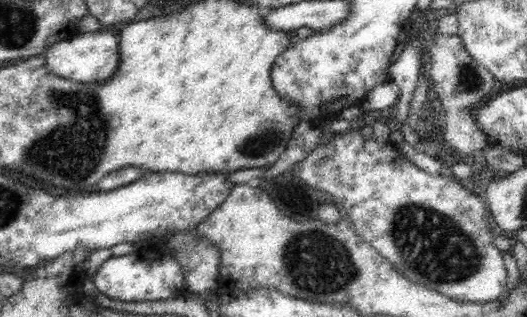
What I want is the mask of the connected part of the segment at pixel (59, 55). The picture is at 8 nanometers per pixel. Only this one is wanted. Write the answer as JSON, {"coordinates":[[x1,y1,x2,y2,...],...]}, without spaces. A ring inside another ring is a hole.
{"coordinates":[[101,29,94,33,77,33,69,40,59,41,45,49,47,68,53,74,79,83,103,83,111,75,115,75,119,67,119,35,109,29]]}

